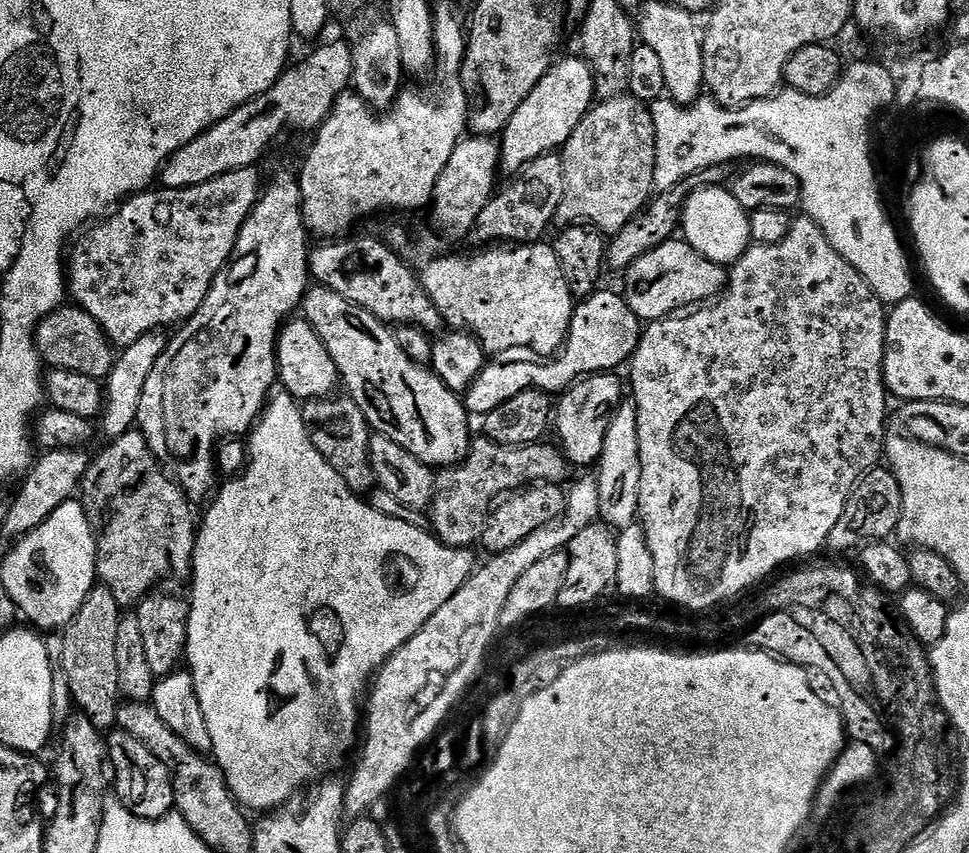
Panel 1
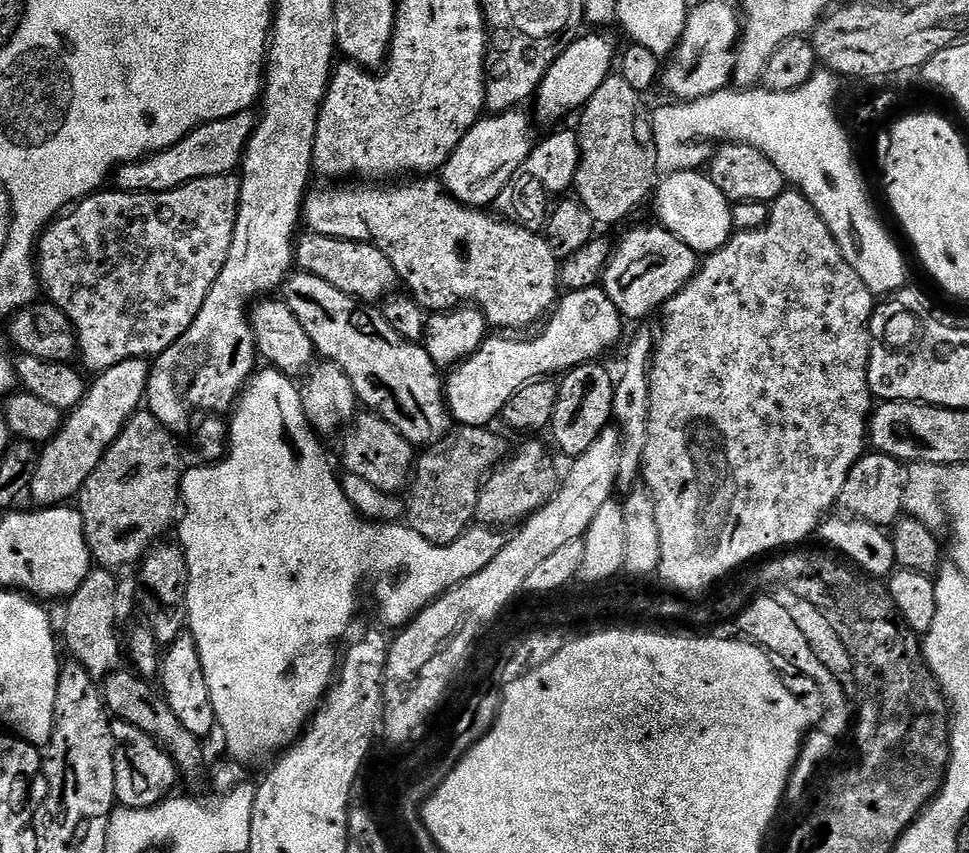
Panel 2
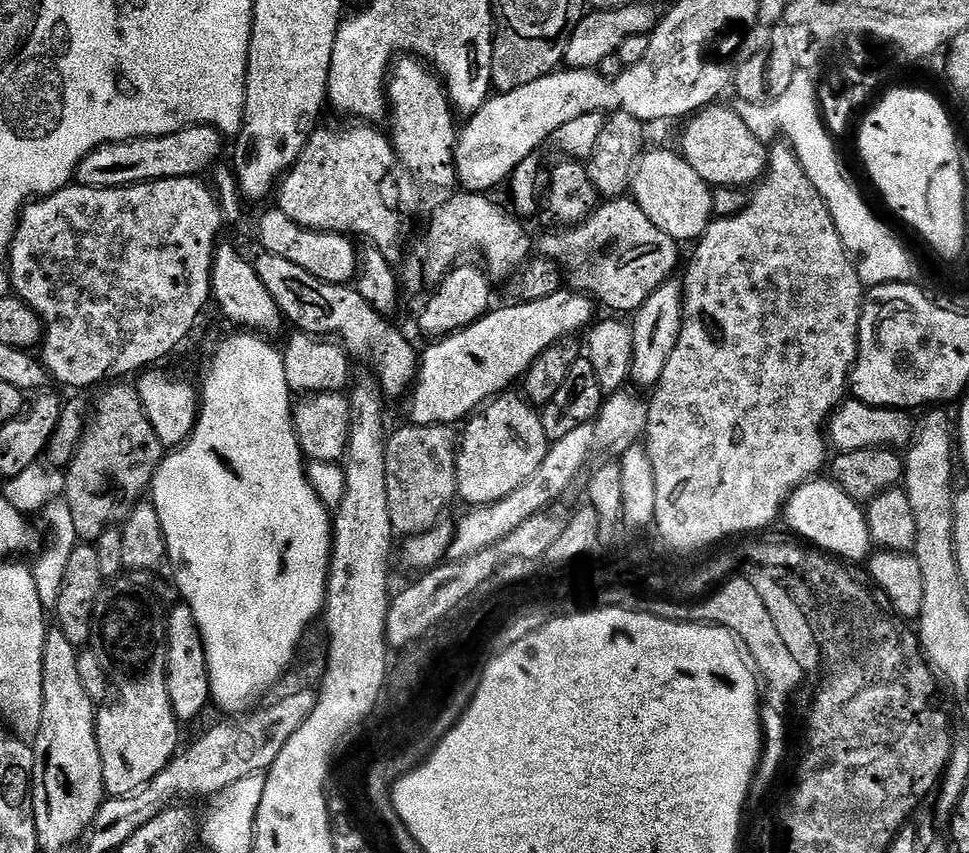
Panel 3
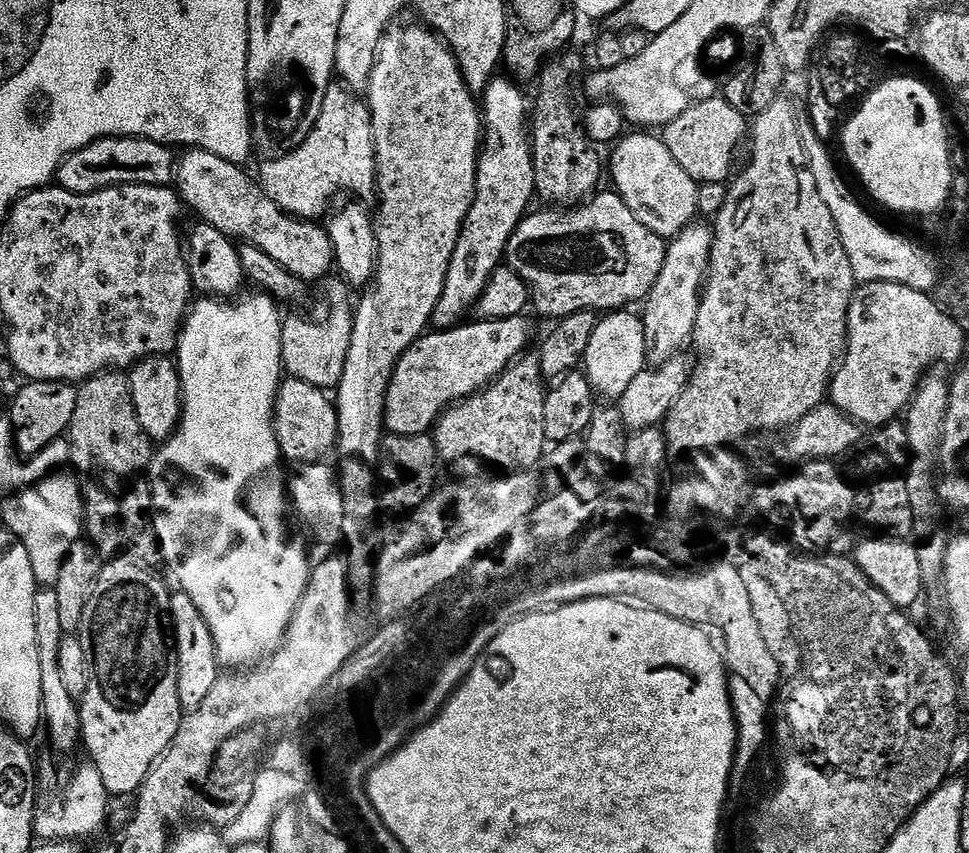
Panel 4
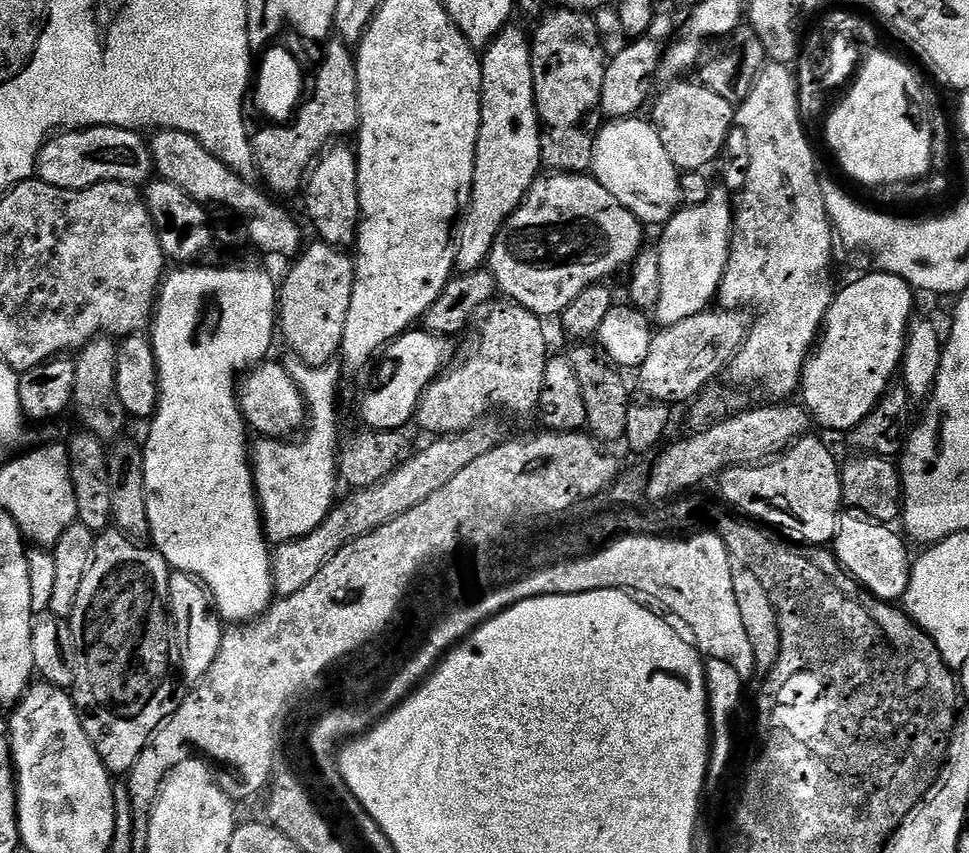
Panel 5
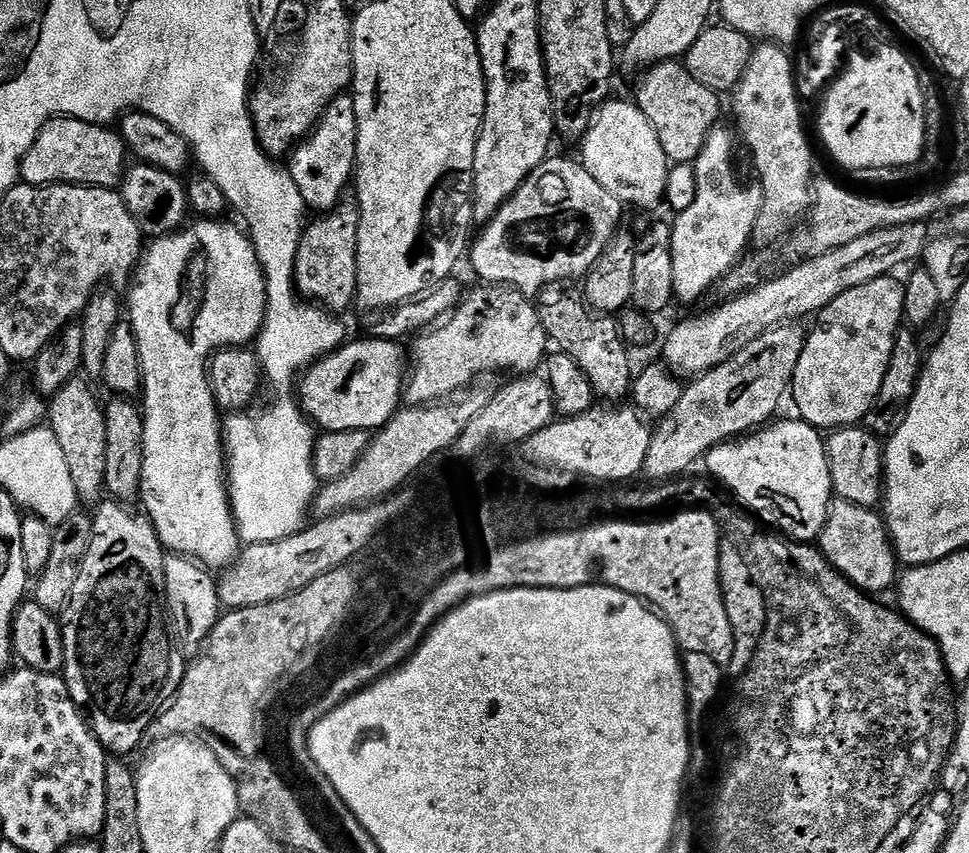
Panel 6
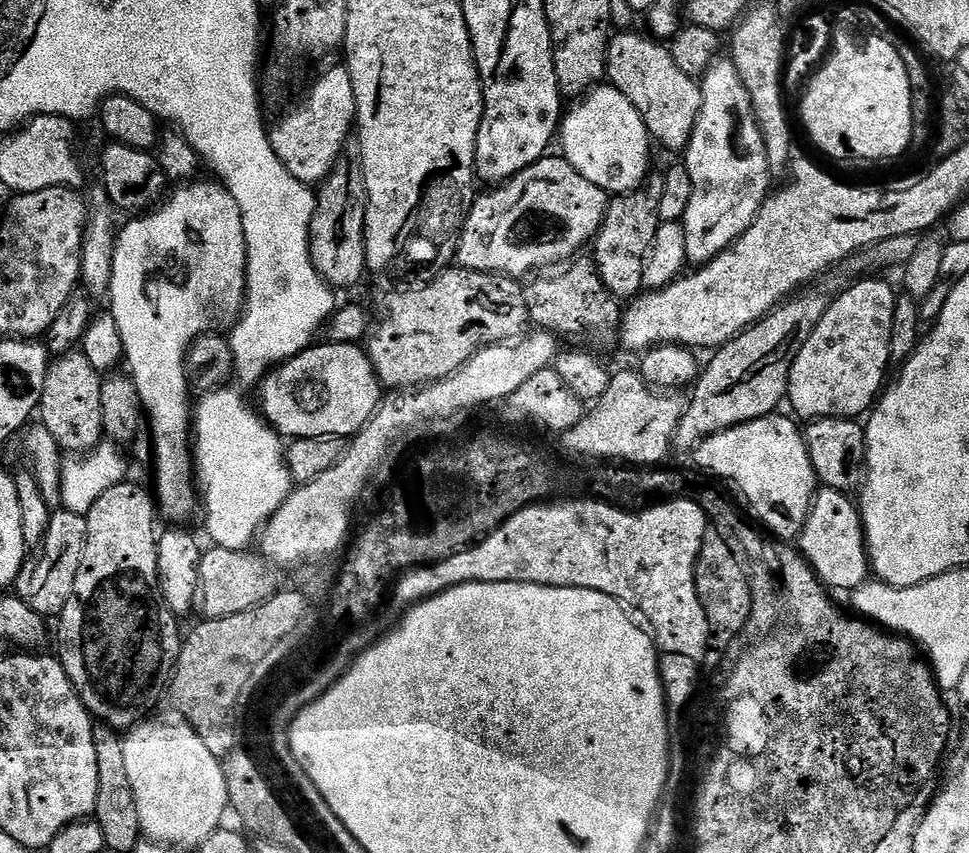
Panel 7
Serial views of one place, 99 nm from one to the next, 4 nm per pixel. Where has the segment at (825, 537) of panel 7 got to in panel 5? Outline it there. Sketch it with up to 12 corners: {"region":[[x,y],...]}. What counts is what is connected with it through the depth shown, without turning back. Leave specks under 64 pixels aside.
{"region":[[841,515],[834,555],[879,600],[900,602],[913,557],[905,537]]}

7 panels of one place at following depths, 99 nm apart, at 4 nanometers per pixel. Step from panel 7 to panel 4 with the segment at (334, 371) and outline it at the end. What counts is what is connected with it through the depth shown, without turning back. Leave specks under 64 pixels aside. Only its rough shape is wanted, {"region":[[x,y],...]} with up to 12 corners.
{"region":[[527,315],[432,330],[400,356],[384,427],[422,436],[525,351]]}

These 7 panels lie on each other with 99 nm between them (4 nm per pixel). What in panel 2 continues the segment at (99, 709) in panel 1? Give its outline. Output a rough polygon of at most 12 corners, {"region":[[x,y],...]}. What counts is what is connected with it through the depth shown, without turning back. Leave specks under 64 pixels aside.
{"region":[[115,571],[67,601],[62,644],[93,678],[121,667]]}

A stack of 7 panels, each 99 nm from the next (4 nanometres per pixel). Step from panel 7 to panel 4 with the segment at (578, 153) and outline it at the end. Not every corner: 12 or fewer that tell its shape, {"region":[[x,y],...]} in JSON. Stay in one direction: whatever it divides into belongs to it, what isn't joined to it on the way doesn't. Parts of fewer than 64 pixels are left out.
{"region":[[659,135],[611,149],[615,191],[671,238],[697,219],[698,185]]}

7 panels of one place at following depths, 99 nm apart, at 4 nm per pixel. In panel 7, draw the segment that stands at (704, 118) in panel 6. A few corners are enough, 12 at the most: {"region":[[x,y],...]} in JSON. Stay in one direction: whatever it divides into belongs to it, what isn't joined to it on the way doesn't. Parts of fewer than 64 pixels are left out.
{"region":[[636,30],[609,39],[606,80],[649,137],[680,154],[700,85],[663,43]]}

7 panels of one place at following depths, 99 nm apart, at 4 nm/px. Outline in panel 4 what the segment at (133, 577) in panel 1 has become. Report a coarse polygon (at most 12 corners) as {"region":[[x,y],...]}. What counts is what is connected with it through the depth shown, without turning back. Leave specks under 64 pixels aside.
{"region":[[120,370],[77,387],[71,467],[135,477],[154,441]]}

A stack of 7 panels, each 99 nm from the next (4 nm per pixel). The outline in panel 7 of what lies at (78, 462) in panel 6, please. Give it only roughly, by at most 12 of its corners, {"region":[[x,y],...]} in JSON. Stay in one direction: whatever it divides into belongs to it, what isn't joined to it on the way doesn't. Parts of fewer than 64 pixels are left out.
{"region":[[49,363],[38,418],[63,453],[103,441],[101,373]]}

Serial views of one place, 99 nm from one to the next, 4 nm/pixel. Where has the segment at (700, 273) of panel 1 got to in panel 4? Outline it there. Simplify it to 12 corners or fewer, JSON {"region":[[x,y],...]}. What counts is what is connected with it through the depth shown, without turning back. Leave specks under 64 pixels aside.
{"region":[[619,194],[529,211],[507,267],[555,322],[647,300],[668,249]]}

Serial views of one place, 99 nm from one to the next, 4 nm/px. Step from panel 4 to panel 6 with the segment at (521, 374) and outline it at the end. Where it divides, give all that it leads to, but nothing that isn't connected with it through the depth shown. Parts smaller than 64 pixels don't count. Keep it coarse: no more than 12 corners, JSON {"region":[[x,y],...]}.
{"region":[[479,286],[415,337],[402,393],[431,406],[550,341],[517,288]]}

